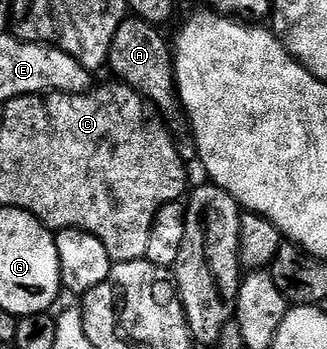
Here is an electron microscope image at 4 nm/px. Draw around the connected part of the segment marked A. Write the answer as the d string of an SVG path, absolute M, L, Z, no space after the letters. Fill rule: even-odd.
M139 18L125 19L112 43L108 64L121 76L119 79L127 87L135 88L153 105L156 103L164 111L162 113L163 119L171 122L171 120L181 119L182 116L182 105L176 90L174 56L170 51L169 41L167 44L152 28L155 27L151 23Z

